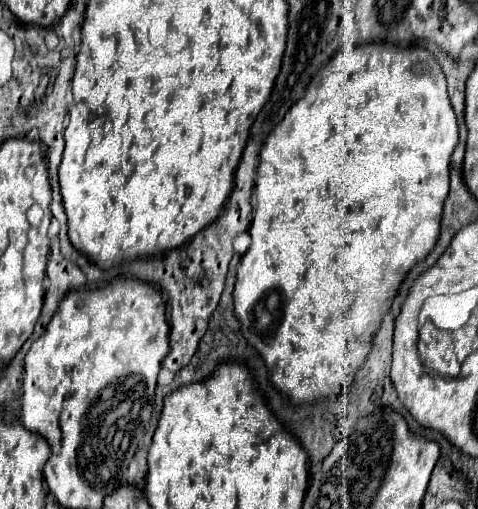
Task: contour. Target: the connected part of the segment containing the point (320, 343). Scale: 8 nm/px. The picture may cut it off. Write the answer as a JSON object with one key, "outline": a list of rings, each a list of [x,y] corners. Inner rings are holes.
{"outline":[[[369,42],[355,46],[351,52],[337,52],[337,56],[333,56],[333,60],[329,60],[329,64],[325,64],[317,76],[313,76],[309,88],[305,88],[305,96],[297,100],[293,108],[289,108],[281,124],[277,124],[277,128],[265,140],[259,152],[259,168],[255,180],[257,204],[249,230],[253,242],[241,258],[233,296],[235,314],[241,320],[243,336],[263,356],[275,388],[287,394],[293,404],[335,396],[343,392],[343,388],[351,386],[357,368],[363,364],[371,350],[371,338],[377,332],[381,318],[389,312],[405,274],[415,262],[423,260],[437,242],[443,202],[449,192],[449,160],[457,146],[457,138],[457,118],[449,104],[447,82],[435,56],[425,48],[407,50],[393,44]]]}

